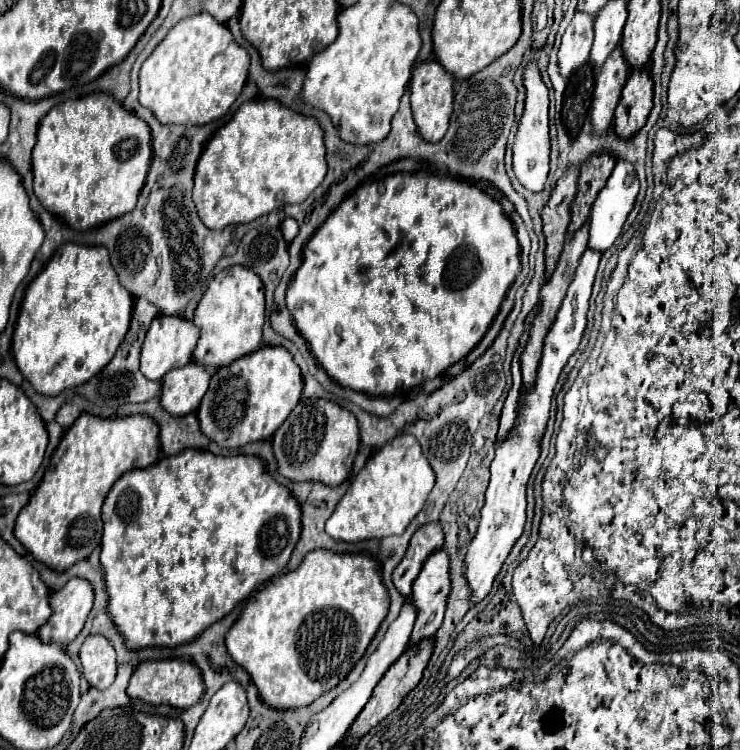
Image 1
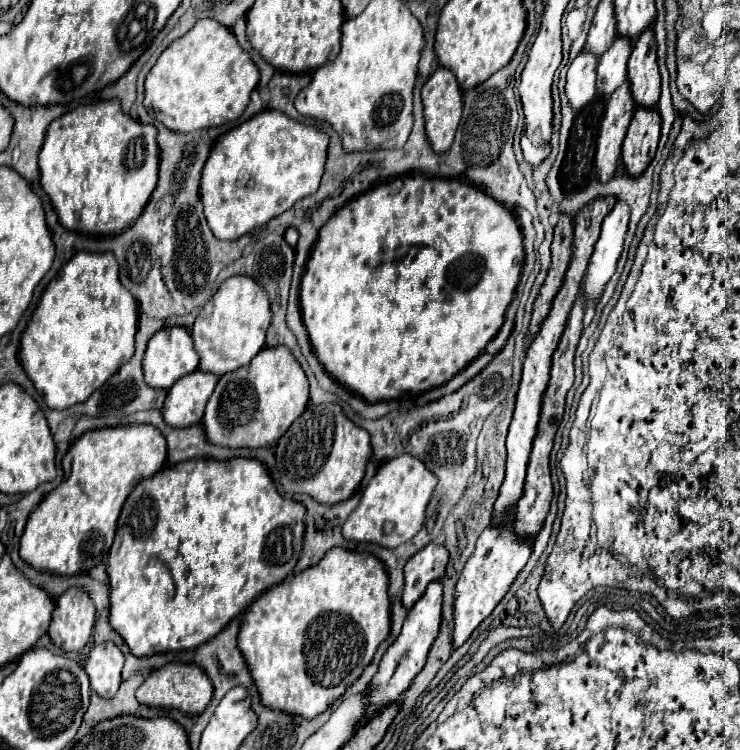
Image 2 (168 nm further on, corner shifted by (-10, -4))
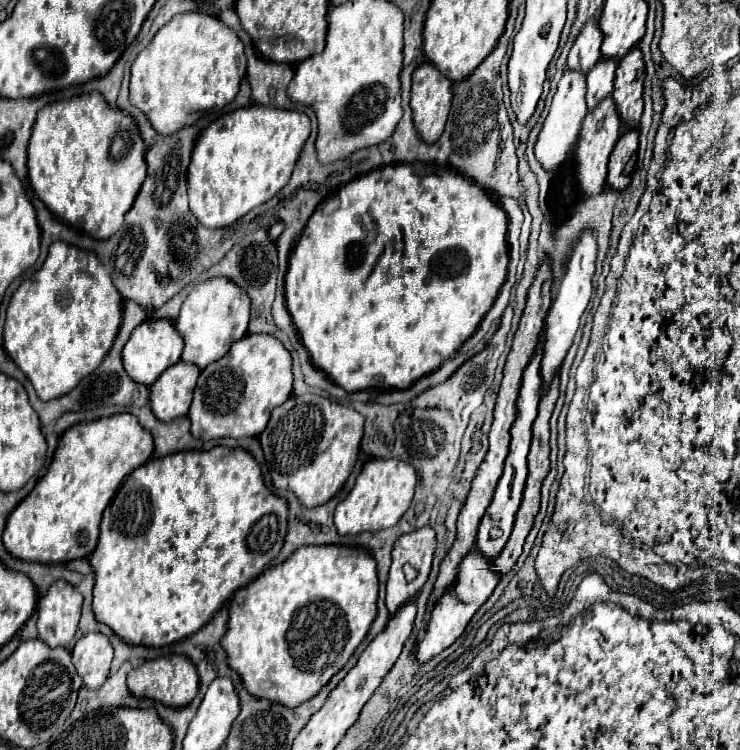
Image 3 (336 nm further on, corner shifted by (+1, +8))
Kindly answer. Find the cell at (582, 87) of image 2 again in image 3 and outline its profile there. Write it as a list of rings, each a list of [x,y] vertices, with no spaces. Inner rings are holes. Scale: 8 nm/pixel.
[[[565,68],[563,76],[559,80],[557,92],[553,96],[549,116],[547,116],[547,120],[543,124],[543,130],[541,130],[541,134],[537,138],[537,144],[535,144],[535,156],[543,164],[543,168],[557,170],[567,160],[567,156],[571,154],[571,150],[577,142],[579,128],[581,128],[581,122],[583,122],[585,114],[587,114],[585,76],[583,76],[583,72],[571,72],[571,68]]]

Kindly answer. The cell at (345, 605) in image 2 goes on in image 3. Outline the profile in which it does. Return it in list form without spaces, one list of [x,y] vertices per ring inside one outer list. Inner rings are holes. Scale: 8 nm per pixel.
[[[323,544],[321,546],[303,546],[289,560],[285,560],[283,564],[277,564],[273,568],[267,568],[251,584],[247,584],[239,592],[235,592],[235,596],[231,600],[231,606],[229,606],[227,632],[225,632],[223,640],[221,640],[221,646],[225,648],[227,658],[229,658],[229,666],[239,672],[245,688],[255,698],[267,698],[267,700],[279,702],[283,706],[299,706],[299,704],[311,700],[331,680],[331,676],[337,674],[347,664],[347,660],[351,658],[355,648],[361,644],[361,640],[369,632],[371,622],[377,616],[377,592],[379,592],[377,566],[375,566],[373,556],[365,548],[361,548],[361,546],[323,546]]]

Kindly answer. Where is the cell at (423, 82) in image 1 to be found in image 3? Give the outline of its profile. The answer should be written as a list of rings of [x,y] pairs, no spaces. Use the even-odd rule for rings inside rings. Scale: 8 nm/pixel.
[[[421,64],[413,76],[411,110],[415,114],[415,128],[427,144],[437,142],[443,134],[449,108],[451,80],[447,80],[433,64]]]

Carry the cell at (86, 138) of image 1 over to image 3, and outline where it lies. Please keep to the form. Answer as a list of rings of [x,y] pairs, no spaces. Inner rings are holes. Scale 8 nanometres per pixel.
[[[99,92],[81,94],[69,100],[53,102],[37,112],[33,134],[29,140],[29,182],[39,200],[65,224],[77,226],[93,238],[105,240],[123,224],[123,216],[133,206],[133,200],[145,180],[145,144],[139,136],[135,120],[119,108],[111,108]]]

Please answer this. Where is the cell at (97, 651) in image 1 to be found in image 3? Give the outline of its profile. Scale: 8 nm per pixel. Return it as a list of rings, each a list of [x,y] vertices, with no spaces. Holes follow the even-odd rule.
[[[91,632],[85,634],[71,652],[73,664],[83,678],[87,688],[101,688],[109,676],[109,664],[113,658],[113,648],[107,636]]]

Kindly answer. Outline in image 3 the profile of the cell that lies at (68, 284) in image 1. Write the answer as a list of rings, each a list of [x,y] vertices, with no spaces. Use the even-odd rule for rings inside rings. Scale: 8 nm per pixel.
[[[67,242],[51,244],[43,268],[31,280],[21,282],[7,308],[3,344],[7,354],[23,370],[43,402],[71,392],[101,364],[121,326],[121,302],[123,298],[119,292],[115,292],[115,284],[111,284],[111,276],[107,276],[99,256]]]

